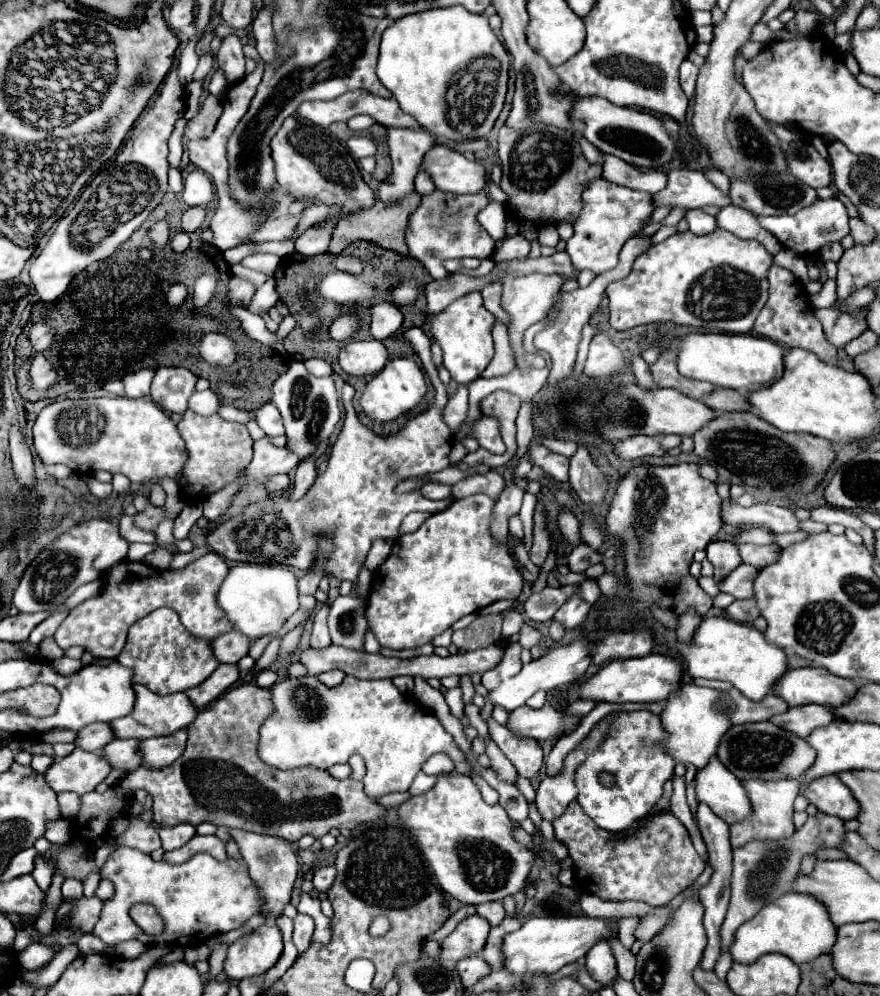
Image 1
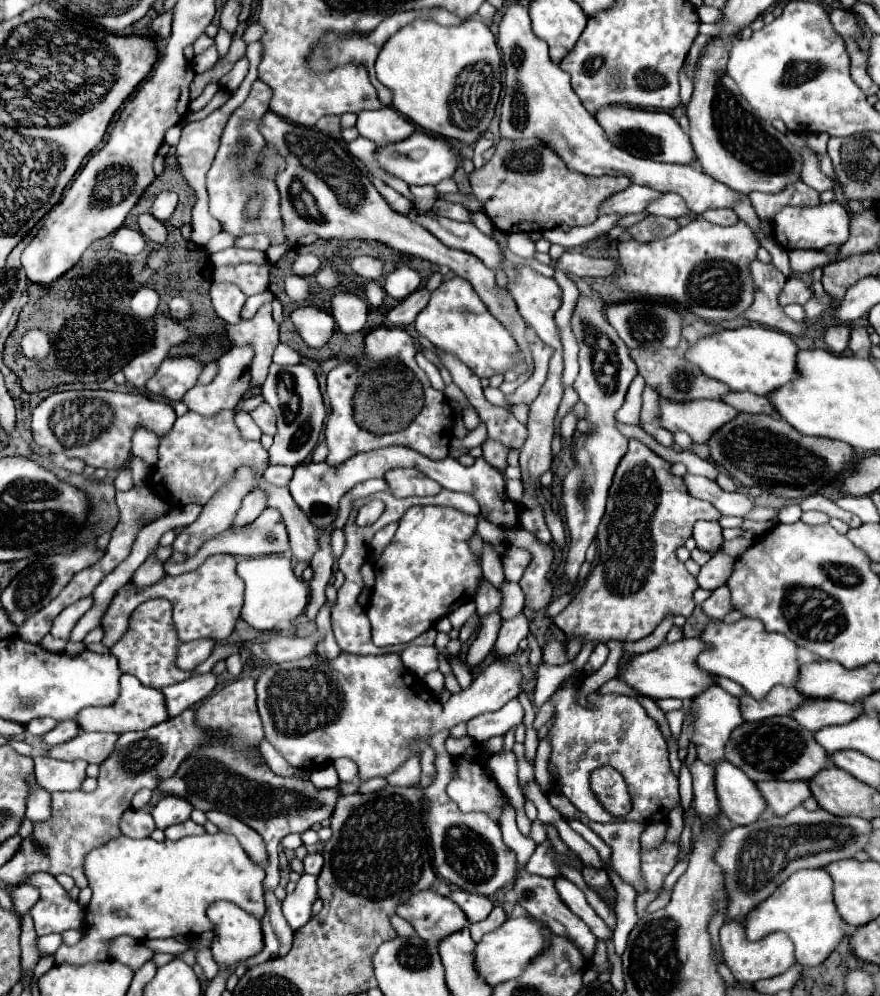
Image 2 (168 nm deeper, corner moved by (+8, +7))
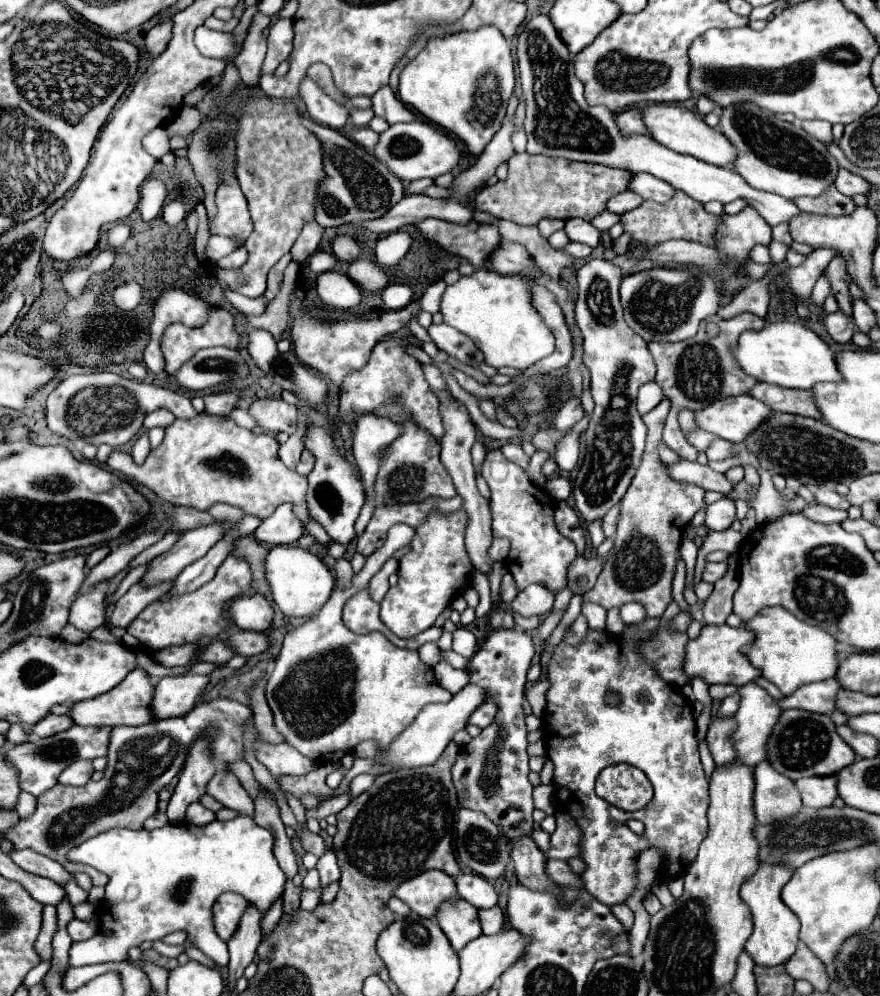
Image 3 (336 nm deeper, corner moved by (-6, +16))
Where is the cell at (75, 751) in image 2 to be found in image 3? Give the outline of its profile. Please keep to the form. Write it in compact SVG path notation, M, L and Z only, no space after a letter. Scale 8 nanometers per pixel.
M71 726L65 732L53 734L49 738L29 738L23 744L7 746L3 752L3 758L17 768L19 772L19 788L39 796L51 786L57 784L59 774L73 762L79 760L95 760L99 756L107 756L107 746L109 746L109 730L111 728L83 728L83 726Z

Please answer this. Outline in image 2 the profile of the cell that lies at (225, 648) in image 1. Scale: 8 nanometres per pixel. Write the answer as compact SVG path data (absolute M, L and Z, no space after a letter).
M189 641L179 647L177 665L179 669L195 669L213 653L215 641Z

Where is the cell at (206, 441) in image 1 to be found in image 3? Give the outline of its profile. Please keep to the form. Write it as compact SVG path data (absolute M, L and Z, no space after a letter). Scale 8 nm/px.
M201 412L199 416L191 420L175 420L171 426L165 428L163 442L149 452L147 460L143 464L135 464L131 452L117 452L113 450L107 466L115 472L125 474L129 480L135 480L147 488L151 488L157 496L163 500L177 504L177 506L191 506L197 510L207 510L217 502L231 504L243 508L247 514L255 514L257 518L265 520L271 516L277 508L277 502L291 502L295 504L295 514L303 520L303 524L309 520L309 510L305 502L307 492L307 478L299 476L297 472L291 472L285 468L285 464L277 456L279 442L271 434L257 434L253 430L239 428L231 418L219 418L211 416L207 412Z

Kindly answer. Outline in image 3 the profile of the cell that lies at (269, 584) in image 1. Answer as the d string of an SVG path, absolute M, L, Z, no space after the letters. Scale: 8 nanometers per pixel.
M273 546L267 556L267 582L271 586L273 602L285 616L311 616L329 600L335 578L333 572L309 550L297 546Z

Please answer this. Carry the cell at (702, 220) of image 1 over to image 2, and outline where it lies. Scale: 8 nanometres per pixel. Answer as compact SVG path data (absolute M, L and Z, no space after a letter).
M665 193L665 197L651 203L647 207L647 211L653 215L663 215L663 217L673 217L673 219L693 213L685 207L685 201L681 201L681 195L677 195L677 193Z

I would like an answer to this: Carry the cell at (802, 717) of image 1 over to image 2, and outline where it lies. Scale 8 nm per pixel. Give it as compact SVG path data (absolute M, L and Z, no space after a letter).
M809 699L805 705L793 709L791 717L809 731L817 731L827 725L841 725L853 721L861 715L861 709L851 703L835 701L835 699Z

